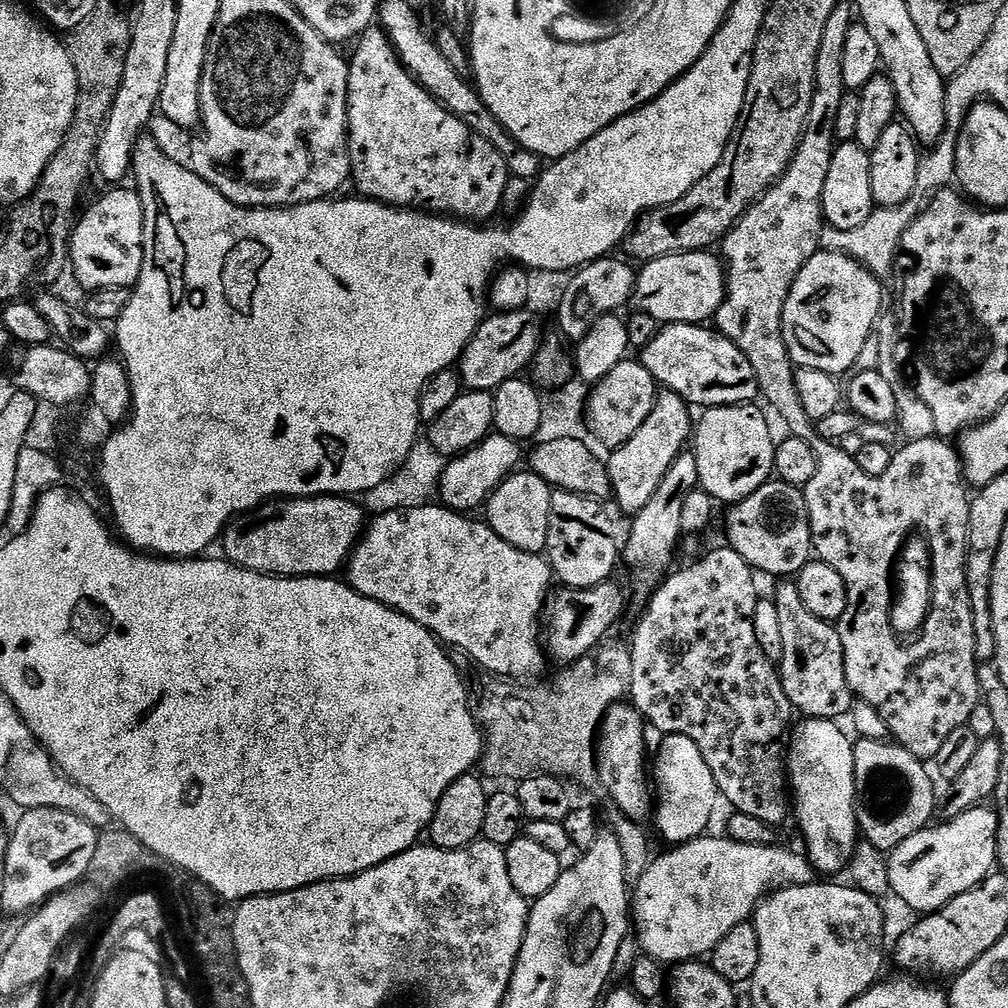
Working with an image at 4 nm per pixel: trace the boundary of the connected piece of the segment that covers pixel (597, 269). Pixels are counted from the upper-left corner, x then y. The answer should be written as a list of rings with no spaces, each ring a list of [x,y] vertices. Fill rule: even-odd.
[[[616,258],[596,260],[571,273],[572,281],[565,286],[564,293],[560,296],[560,309],[556,312],[556,320],[564,331],[565,341],[580,341],[588,333],[590,326],[598,322],[598,318],[619,313],[621,311],[619,308],[631,301],[632,291],[636,285],[637,269],[627,259],[624,259],[625,261],[612,259]]]

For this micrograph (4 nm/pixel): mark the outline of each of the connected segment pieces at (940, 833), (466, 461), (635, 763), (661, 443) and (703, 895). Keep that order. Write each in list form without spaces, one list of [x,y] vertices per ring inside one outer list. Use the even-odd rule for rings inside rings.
[[[981,806],[966,810],[966,814],[958,814],[958,818],[953,820],[923,828],[918,834],[906,838],[906,842],[902,842],[887,853],[891,895],[897,896],[906,907],[913,908],[916,914],[927,914],[939,912],[954,898],[958,898],[958,894],[966,894],[966,890],[977,888],[985,878],[993,875],[998,864],[996,839],[999,821],[995,807]]]
[[[493,434],[468,452],[451,457],[440,478],[439,503],[446,508],[453,508],[455,512],[465,514],[471,513],[471,508],[476,508],[479,504],[481,507],[492,495],[492,491],[521,467],[520,448],[521,445],[517,441]]]
[[[617,702],[604,715],[596,737],[597,764],[600,781],[603,782],[607,797],[619,806],[632,821],[644,824],[651,819],[654,812],[654,796],[647,776],[646,746],[644,737],[646,721],[631,702]]]
[[[664,390],[657,395],[654,410],[650,410],[650,418],[642,422],[638,434],[630,438],[630,442],[607,457],[608,473],[612,483],[611,499],[625,512],[628,518],[641,512],[654,498],[654,490],[658,490],[658,482],[666,478],[670,466],[678,459],[680,453],[689,447],[694,435],[694,417],[692,418],[690,406],[681,396]]]
[[[705,834],[699,836],[697,840],[691,840],[685,844],[678,844],[669,847],[668,852],[664,852],[660,857],[653,859],[647,870],[642,874],[642,878],[634,885],[634,891],[630,896],[630,920],[634,925],[634,935],[640,942],[643,955],[653,956],[655,960],[659,960],[665,966],[675,966],[685,962],[695,961],[697,958],[704,958],[711,954],[718,946],[718,942],[722,942],[722,938],[726,938],[726,934],[730,934],[730,930],[734,930],[734,926],[739,924],[747,924],[753,919],[754,913],[760,907],[761,900],[765,899],[769,894],[780,891],[781,888],[793,888],[794,886],[806,886],[807,884],[815,884],[818,880],[816,867],[809,862],[807,855],[791,852],[788,848],[776,848],[772,844],[763,844],[762,846],[746,846],[742,842],[731,838],[723,838],[719,840],[713,834]]]

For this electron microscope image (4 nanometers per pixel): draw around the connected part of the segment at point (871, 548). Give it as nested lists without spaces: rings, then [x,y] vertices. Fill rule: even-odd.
[[[841,2],[834,14],[830,14],[822,42],[818,46],[818,62],[814,66],[814,94],[806,131],[800,137],[794,158],[783,176],[740,215],[740,219],[724,236],[722,260],[726,265],[728,292],[714,317],[714,327],[717,332],[730,338],[730,342],[734,342],[734,346],[738,346],[746,358],[750,358],[762,400],[776,408],[781,422],[788,424],[787,431],[793,436],[812,441],[818,470],[814,470],[814,478],[810,478],[808,485],[803,488],[804,497],[810,514],[815,555],[826,562],[826,566],[834,566],[842,582],[846,582],[846,610],[842,618],[835,621],[834,627],[842,638],[848,689],[859,703],[874,706],[874,710],[878,710],[878,718],[886,722],[888,736],[895,743],[927,762],[934,758],[934,754],[938,754],[954,730],[967,725],[970,714],[982,700],[976,673],[978,661],[974,650],[974,610],[970,606],[970,586],[966,586],[966,554],[972,502],[970,488],[964,478],[964,467],[960,465],[959,451],[953,445],[951,448],[947,439],[935,435],[921,440],[908,440],[904,444],[905,448],[897,447],[893,451],[890,467],[883,474],[866,474],[866,470],[858,466],[856,457],[846,454],[840,449],[839,443],[817,438],[816,425],[802,407],[796,382],[797,367],[792,363],[790,350],[782,334],[786,298],[802,266],[810,262],[814,253],[821,251],[820,236],[826,227],[822,190],[826,186],[826,174],[830,174],[832,149],[838,143],[834,122],[838,118],[838,106],[842,106],[842,98],[846,94],[842,82],[842,53],[846,47],[846,34],[850,34],[853,23],[854,8],[851,3]],[[916,533],[926,534],[928,549],[932,551],[932,606],[918,635],[902,642],[901,637],[892,629],[894,565],[900,549]]]

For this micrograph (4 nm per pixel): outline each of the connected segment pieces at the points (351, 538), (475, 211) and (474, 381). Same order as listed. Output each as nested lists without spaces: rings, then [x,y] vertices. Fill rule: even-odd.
[[[298,496],[295,498],[276,498],[259,508],[241,514],[224,529],[222,545],[223,559],[239,568],[251,572],[263,572],[266,576],[326,576],[337,575],[336,571],[347,565],[352,551],[366,531],[366,509],[363,503],[346,496]]]
[[[373,26],[355,41],[352,56],[348,60],[348,161],[352,167],[351,183],[356,183],[356,188],[361,197],[370,200],[379,200],[382,204],[390,204],[393,208],[411,208],[413,210],[427,210],[433,214],[443,214],[449,218],[463,218],[468,222],[488,222],[492,215],[500,208],[504,195],[508,192],[510,173],[502,154],[486,142],[486,138],[478,138],[466,122],[454,118],[439,102],[436,101],[415,78],[406,71],[400,55],[393,48],[390,38],[384,33],[383,28]]]
[[[531,310],[497,311],[489,315],[478,326],[478,330],[465,346],[463,354],[458,361],[460,383],[469,392],[492,392],[502,382],[517,379],[521,374],[529,371],[530,365],[535,361],[537,352],[540,351],[542,341],[545,339],[544,324]]]

